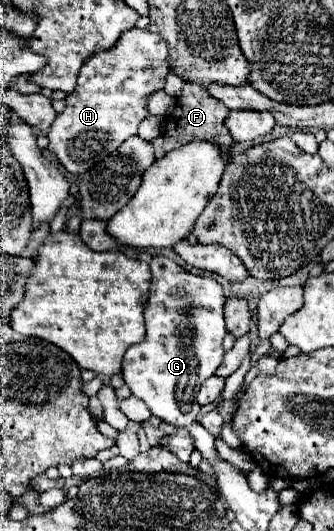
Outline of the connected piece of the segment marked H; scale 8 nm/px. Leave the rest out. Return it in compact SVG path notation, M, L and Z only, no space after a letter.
M132 27L124 31L114 43L114 47L100 51L92 55L80 69L78 75L78 85L76 89L66 97L66 109L54 119L48 139L50 139L50 151L56 155L60 165L70 173L70 175L82 175L96 163L100 163L106 155L114 153L128 137L136 135L136 129L140 121L148 117L146 101L152 93L164 89L166 75L170 73L168 65L168 43L162 39L158 33L150 33L146 29Z

